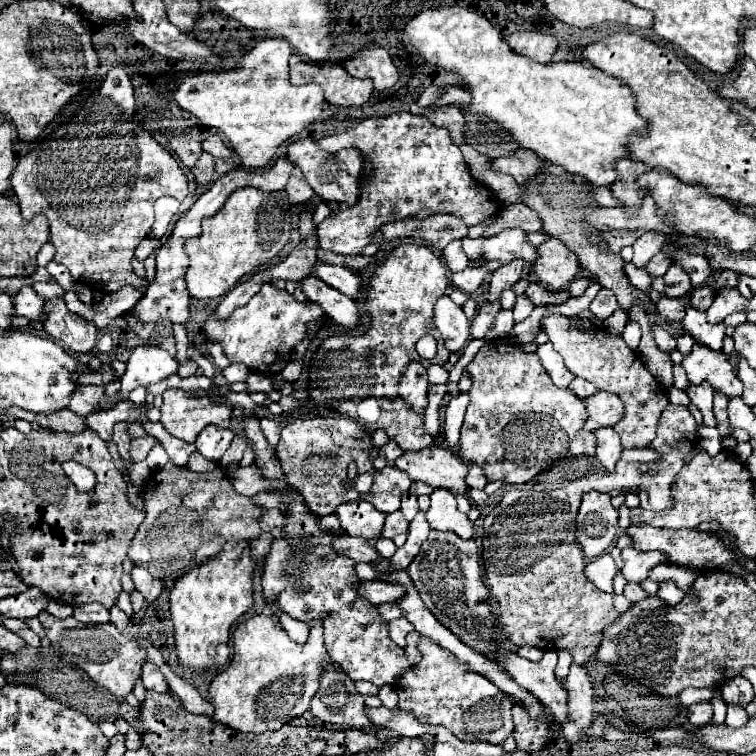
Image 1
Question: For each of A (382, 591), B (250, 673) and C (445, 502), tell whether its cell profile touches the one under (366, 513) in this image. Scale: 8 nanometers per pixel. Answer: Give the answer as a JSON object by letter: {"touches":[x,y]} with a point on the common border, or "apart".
{"A":"apart","B":"apart","C":"apart"}

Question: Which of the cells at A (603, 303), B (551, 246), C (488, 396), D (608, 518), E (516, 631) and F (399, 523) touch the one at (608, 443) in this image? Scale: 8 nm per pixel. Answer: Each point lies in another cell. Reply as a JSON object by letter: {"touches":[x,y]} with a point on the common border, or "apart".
{"A":"apart","B":"apart","C":{"touches":[595,442]},"D":"apart","E":{"touches":[613,468]},"F":"apart"}

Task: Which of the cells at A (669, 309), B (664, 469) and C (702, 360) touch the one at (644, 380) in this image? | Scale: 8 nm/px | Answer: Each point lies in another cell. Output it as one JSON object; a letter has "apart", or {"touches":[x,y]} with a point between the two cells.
{"A":"apart","B":{"touches":[656,424]},"C":"apart"}

